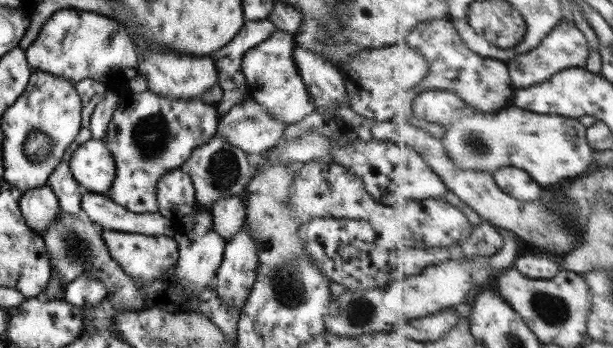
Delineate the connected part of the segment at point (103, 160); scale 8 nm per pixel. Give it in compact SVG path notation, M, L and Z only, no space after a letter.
M91 138L79 146L71 156L70 169L87 192L106 195L115 180L115 160L103 139Z

